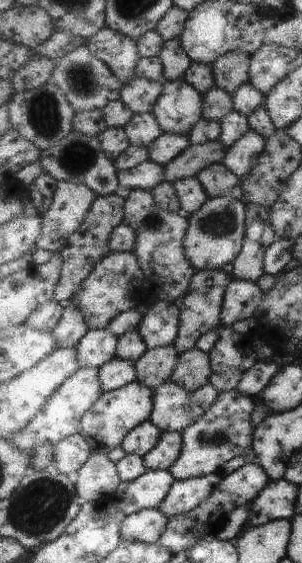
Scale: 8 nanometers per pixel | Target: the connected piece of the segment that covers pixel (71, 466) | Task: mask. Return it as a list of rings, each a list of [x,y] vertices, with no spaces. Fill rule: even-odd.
[[[81,433],[71,436],[71,440],[63,440],[63,444],[57,444],[57,458],[55,458],[59,472],[65,475],[80,473],[95,448],[95,445],[87,441]]]

